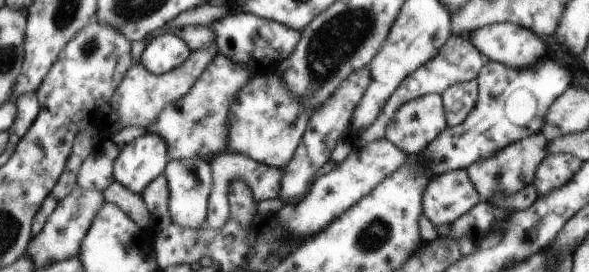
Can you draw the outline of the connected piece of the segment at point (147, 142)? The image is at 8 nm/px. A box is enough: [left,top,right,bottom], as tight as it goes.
[114,131,171,195]

